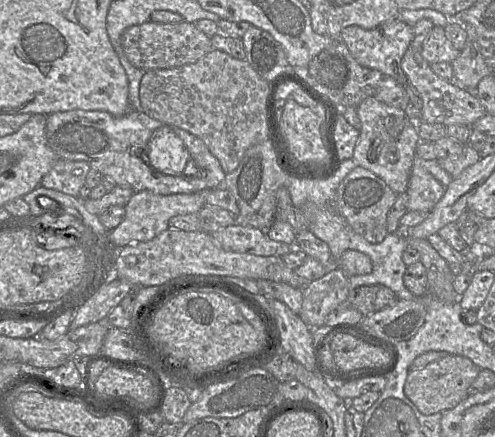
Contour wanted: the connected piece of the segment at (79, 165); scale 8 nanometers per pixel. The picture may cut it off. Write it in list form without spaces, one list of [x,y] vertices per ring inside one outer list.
[[[58,159],[42,178],[40,185],[76,197],[81,187],[85,185],[90,169],[85,161]]]

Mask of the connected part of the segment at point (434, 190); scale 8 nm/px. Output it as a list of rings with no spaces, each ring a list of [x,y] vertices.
[[[414,160],[406,190],[407,210],[430,212],[445,191],[446,188]]]

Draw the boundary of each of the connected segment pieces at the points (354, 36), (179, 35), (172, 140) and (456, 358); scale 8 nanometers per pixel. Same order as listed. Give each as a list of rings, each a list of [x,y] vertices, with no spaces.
[[[398,17],[390,19],[372,29],[364,29],[357,25],[347,26],[342,29],[339,39],[349,49],[355,60],[362,66],[380,71],[384,76],[394,78],[407,91],[408,104],[404,112],[408,118],[417,125],[421,122],[422,100],[410,85],[402,70],[402,58],[413,40],[413,26],[403,22]]]
[[[149,21],[131,26],[124,30],[121,36],[121,46],[128,61],[144,72],[192,64],[212,50],[211,38],[194,23],[185,21],[179,23]]]
[[[163,125],[154,131],[147,144],[147,155],[154,170],[173,176],[187,175],[190,155],[171,126]]]
[[[448,355],[408,372],[404,394],[424,415],[450,410],[465,399],[467,390],[477,377],[478,368],[470,359],[459,355]]]

